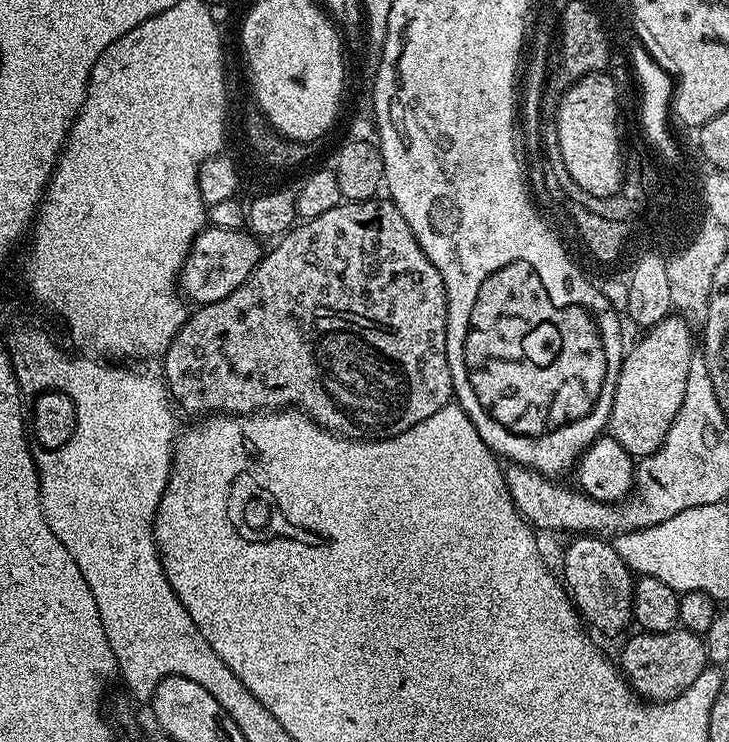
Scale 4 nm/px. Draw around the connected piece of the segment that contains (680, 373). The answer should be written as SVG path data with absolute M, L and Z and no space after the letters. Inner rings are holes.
M669 314L625 351L607 431L634 458L652 456L660 449L682 406L694 351L692 328L683 319L688 321L683 315Z

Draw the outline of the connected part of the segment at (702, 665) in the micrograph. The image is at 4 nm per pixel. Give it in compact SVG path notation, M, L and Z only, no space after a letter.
M677 630L674 632L645 632L637 631L637 636L632 636L624 644L624 649L618 655L618 664L624 673L624 678L637 696L648 702L673 700L678 698L709 667L707 646L697 633Z

